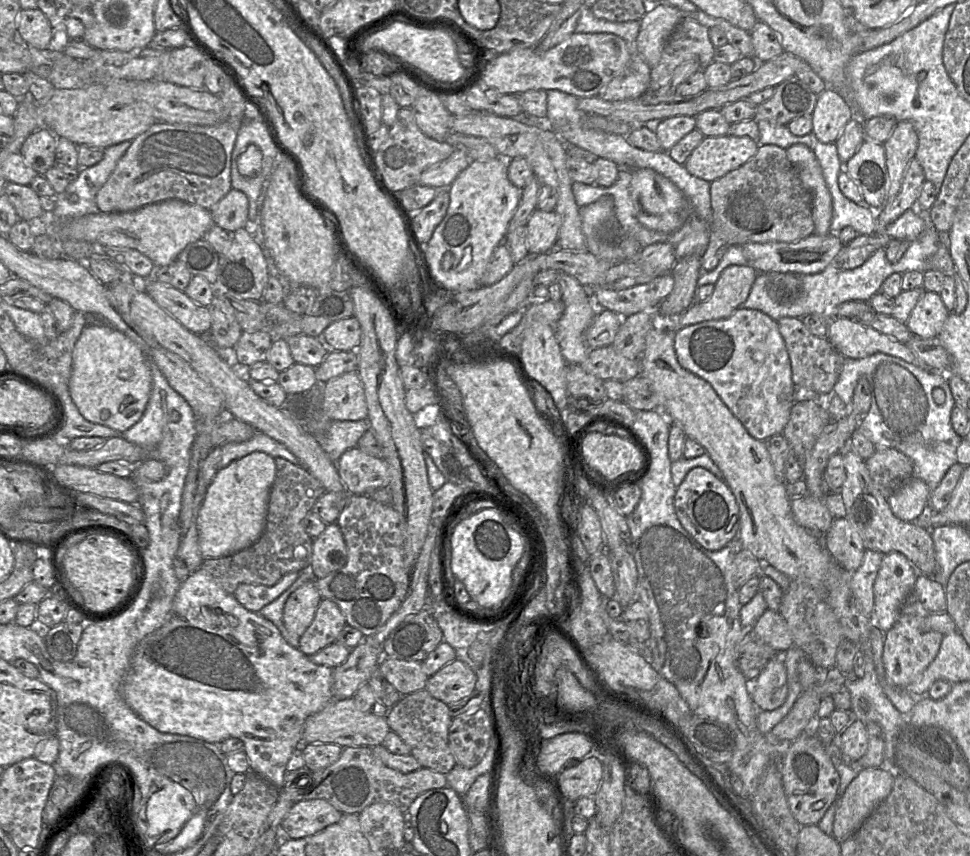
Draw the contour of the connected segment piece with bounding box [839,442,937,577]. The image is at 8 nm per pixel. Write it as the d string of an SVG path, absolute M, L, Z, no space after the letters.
M851 442L839 453L842 454L846 470L846 479L840 489L846 517L859 532L865 550L884 555L899 552L912 563L919 574L933 577L937 571L937 561L931 530L921 528L916 523L904 522L893 514L888 498L873 483L865 461L851 448Z

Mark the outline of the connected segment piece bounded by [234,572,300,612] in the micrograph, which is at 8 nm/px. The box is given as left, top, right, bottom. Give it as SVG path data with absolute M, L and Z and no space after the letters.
M290 572L283 576L275 585L240 584L234 596L247 610L259 612L264 606L277 599L298 578L300 572Z

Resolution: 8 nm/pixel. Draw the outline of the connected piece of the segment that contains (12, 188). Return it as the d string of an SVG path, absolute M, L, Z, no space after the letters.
M8 182L3 192L13 204L19 219L30 223L37 222L44 212L40 204L40 197L28 185Z

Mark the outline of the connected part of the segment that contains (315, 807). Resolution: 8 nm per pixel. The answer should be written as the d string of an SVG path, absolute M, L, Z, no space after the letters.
M324 799L294 803L282 821L282 839L312 836L337 823L342 813Z

